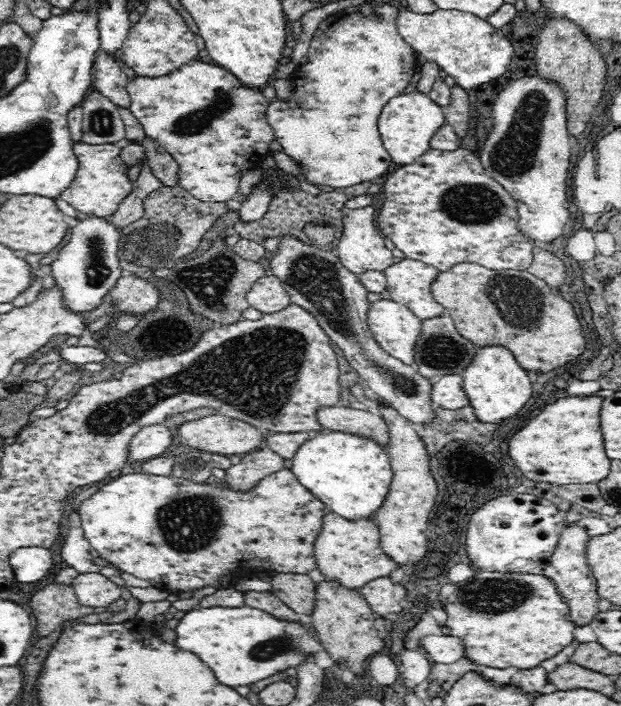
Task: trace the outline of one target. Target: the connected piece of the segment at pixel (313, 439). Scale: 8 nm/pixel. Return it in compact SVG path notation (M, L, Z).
M347 431L314 432L297 447L291 459L291 471L298 481L311 490L327 510L336 511L347 519L372 516L384 502L393 479L387 449L375 439Z

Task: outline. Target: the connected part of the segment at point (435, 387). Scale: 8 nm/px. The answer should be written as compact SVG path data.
M459 374L441 376L431 385L431 400L448 410L456 410L468 405L469 400L464 391L463 377Z

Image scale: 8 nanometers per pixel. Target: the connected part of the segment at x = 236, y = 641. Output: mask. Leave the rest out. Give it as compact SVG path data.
M248 605L193 609L180 620L175 630L178 632L176 646L200 654L204 664L216 670L216 678L228 682L228 686L249 686L286 668L296 668L325 651L311 624L280 619L271 612Z

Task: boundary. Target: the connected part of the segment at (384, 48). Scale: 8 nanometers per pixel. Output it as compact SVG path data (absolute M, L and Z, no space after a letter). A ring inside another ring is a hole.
M384 4L384 6L378 8L380 18L370 18L372 8L366 8L366 10L364 10L364 14L368 14L366 18L362 18L362 16L350 16L348 22L342 22L342 10L336 12L336 14L327 16L326 20L322 20L319 23L310 41L310 49L307 54L308 61L298 66L298 72L294 72L294 78L290 78L290 80L294 80L294 94L292 94L292 98L290 98L290 100L278 100L278 98L276 98L265 110L264 115L274 130L275 140L282 145L284 149L283 152L300 164L304 178L306 178L310 184L320 184L320 186L324 184L324 186L332 186L332 188L352 187L361 182L366 182L366 180L371 181L375 178L380 178L393 163L390 153L384 149L383 141L381 140L378 126L380 112L382 112L384 105L389 99L410 89L410 80L414 78L414 74L419 70L416 51L414 52L412 46L402 39L400 31L398 31L398 27L396 27L396 18L398 18L401 9L398 5L394 6L393 4L393 6L388 6L388 4Z

